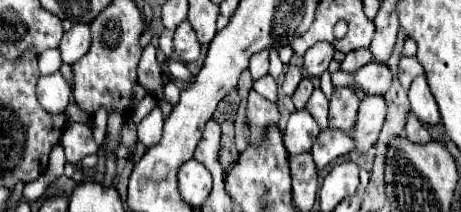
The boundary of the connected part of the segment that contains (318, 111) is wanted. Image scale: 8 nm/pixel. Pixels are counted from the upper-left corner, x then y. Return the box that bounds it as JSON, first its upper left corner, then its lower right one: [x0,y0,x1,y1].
[307,89,329,129]

